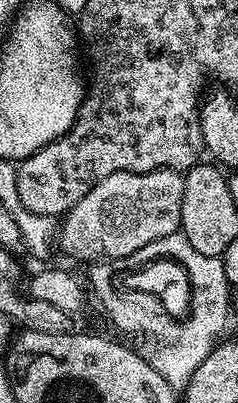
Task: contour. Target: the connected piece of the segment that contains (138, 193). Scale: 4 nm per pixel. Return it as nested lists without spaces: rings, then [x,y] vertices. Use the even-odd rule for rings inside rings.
[[[154,169],[151,173],[114,173],[105,179],[101,179],[101,183],[94,185],[89,192],[87,192],[81,200],[79,200],[74,207],[67,210],[65,216],[62,218],[63,230],[61,228],[57,233],[57,244],[64,249],[71,257],[84,257],[87,263],[94,263],[100,259],[109,257],[128,257],[133,255],[133,251],[141,251],[141,247],[145,247],[145,243],[153,243],[157,239],[165,239],[169,235],[180,232],[181,226],[179,220],[181,219],[181,199],[183,198],[183,179],[184,174],[174,169]]]

